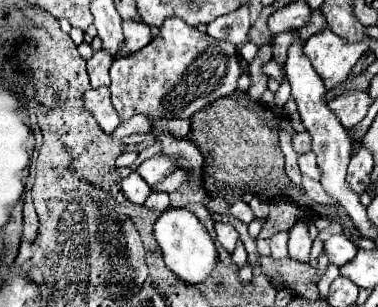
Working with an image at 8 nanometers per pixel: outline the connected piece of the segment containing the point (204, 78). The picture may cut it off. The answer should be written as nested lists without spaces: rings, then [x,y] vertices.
[[[168,18],[160,28],[160,36],[156,36],[148,46],[134,52],[128,58],[116,58],[110,76],[110,92],[112,92],[112,106],[118,110],[122,122],[130,120],[136,114],[144,114],[146,118],[190,118],[194,112],[206,108],[214,100],[228,96],[236,90],[238,76],[242,74],[236,46],[224,40],[216,40],[198,28],[188,26],[180,18]]]

